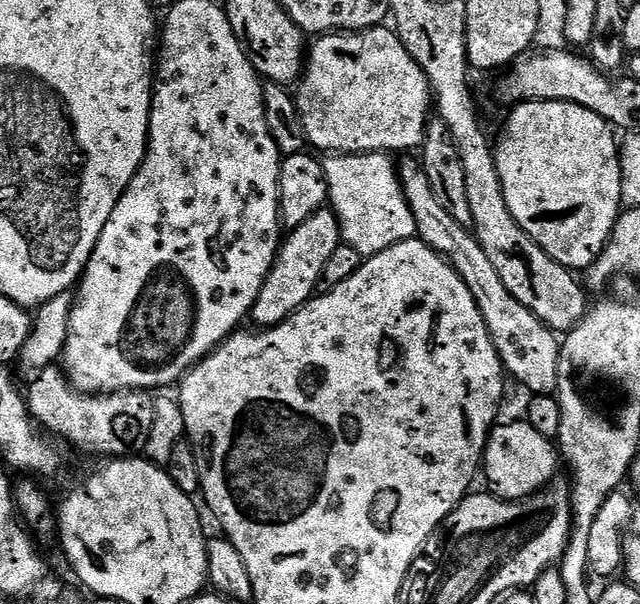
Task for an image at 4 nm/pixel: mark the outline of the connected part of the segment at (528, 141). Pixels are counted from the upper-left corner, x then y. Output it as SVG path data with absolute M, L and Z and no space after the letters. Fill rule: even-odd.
M531 100L517 103L511 110L514 111L507 116L506 127L502 130L502 139L496 142L494 151L494 163L500 172L500 184L504 188L504 200L508 204L508 212L512 212L516 224L520 224L520 228L524 228L524 232L528 232L530 239L536 244L540 244L540 248L544 248L544 252L548 256L552 256L552 260L556 260L566 267L567 271L574 272L574 270L578 270L578 272L584 272L598 259L600 252L606 247L606 242L610 239L610 233L614 230L618 215L623 209L622 160L619 139L617 137L614 139L615 131L610 123L604 121L600 116L596 116L596 112L592 112L580 104L572 104L571 102L535 102Z

